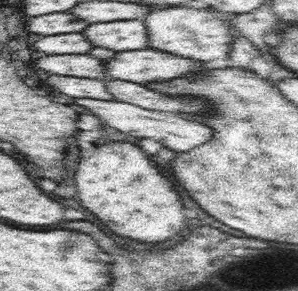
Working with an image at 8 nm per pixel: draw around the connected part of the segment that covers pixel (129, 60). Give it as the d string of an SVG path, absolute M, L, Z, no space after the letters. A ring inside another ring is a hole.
M134 49L116 53L104 60L109 79L119 79L137 84L162 82L177 76L205 70L202 61L183 59L158 49Z

